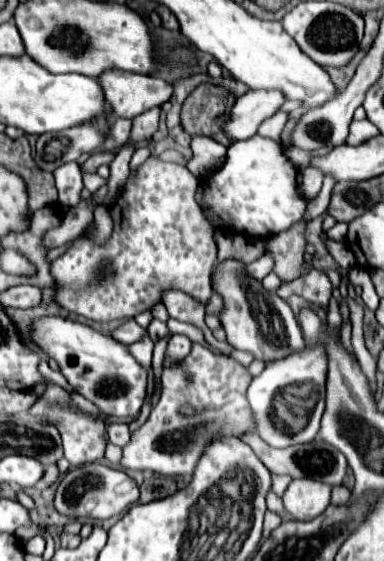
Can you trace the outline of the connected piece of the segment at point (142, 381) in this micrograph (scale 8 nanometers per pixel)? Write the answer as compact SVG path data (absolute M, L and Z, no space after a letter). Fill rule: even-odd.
M46 317L34 321L32 337L52 359L58 361L62 375L80 395L98 405L106 415L132 417L140 411L148 389L148 373L134 361L126 347L112 337L106 337L88 325L72 319Z

